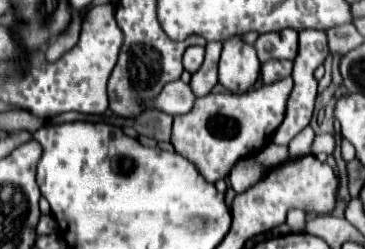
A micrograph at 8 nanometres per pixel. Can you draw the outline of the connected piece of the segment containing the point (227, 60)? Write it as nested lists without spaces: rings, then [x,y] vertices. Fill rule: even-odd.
[[[230,36],[224,40],[218,82],[230,92],[250,90],[260,76],[260,60],[254,44],[244,42],[240,36]]]

